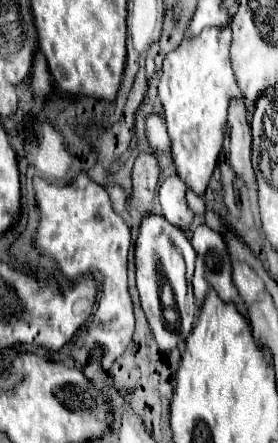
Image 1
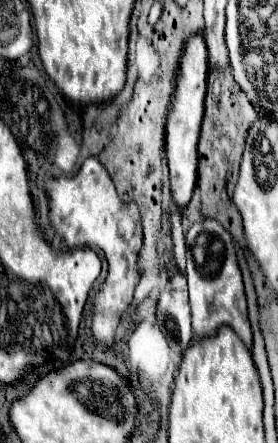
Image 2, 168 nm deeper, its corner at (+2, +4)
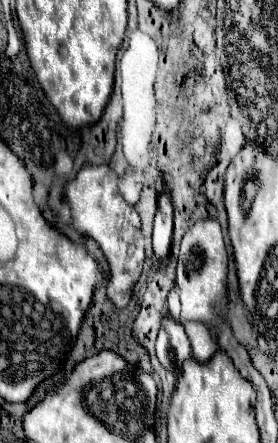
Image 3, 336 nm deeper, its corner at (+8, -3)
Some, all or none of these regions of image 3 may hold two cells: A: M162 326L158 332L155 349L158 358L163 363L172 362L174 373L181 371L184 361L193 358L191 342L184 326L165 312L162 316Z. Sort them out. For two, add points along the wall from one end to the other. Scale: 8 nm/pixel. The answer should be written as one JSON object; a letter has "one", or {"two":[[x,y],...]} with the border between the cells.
{"A":"one"}

